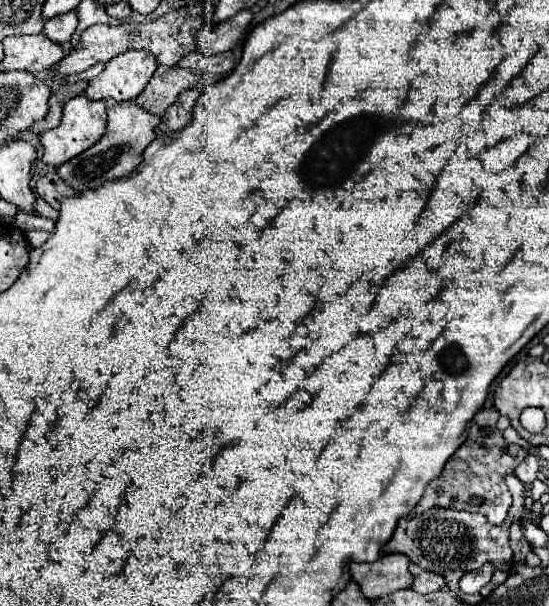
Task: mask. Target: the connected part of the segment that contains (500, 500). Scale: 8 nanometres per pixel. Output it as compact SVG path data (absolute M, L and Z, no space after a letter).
M481 409L473 417L467 441L445 463L441 477L427 485L425 495L415 507L417 515L431 507L445 507L469 513L483 513L493 525L501 525L505 521L507 511L511 507L511 493L503 477L513 473L513 469L525 459L527 451L521 445L513 445L503 439L501 431L497 429L497 419L497 409Z

